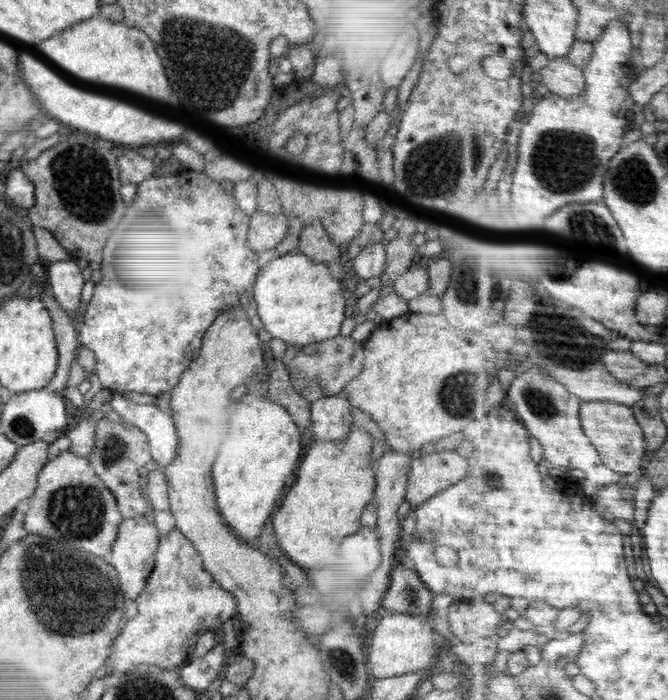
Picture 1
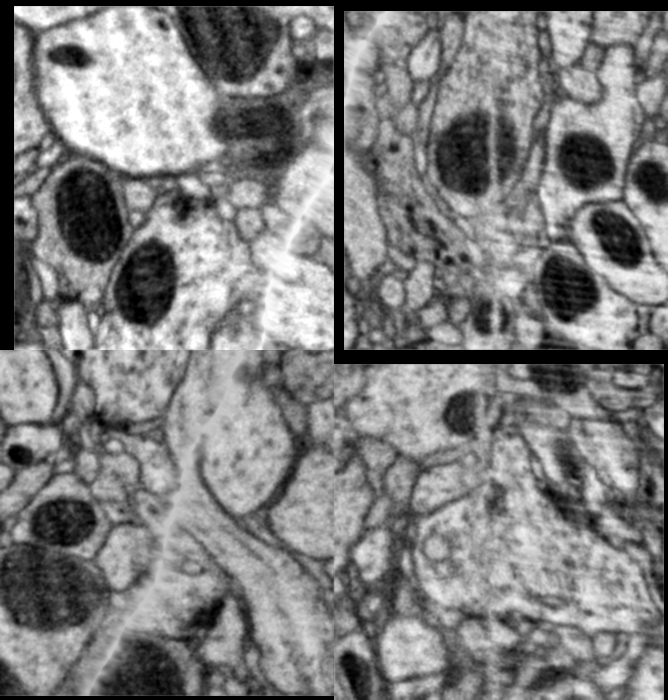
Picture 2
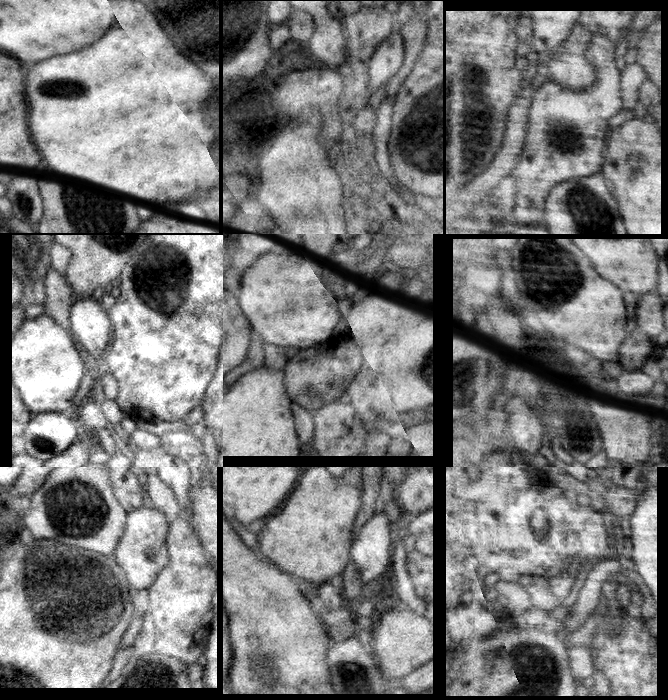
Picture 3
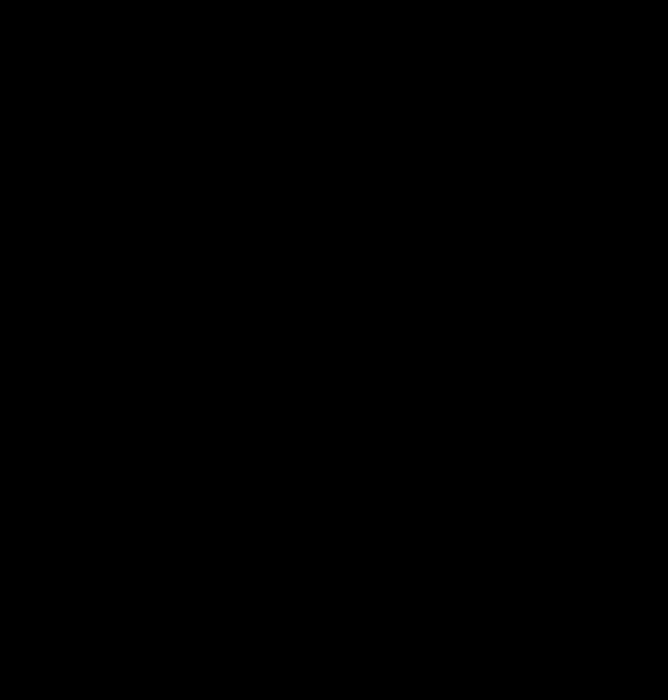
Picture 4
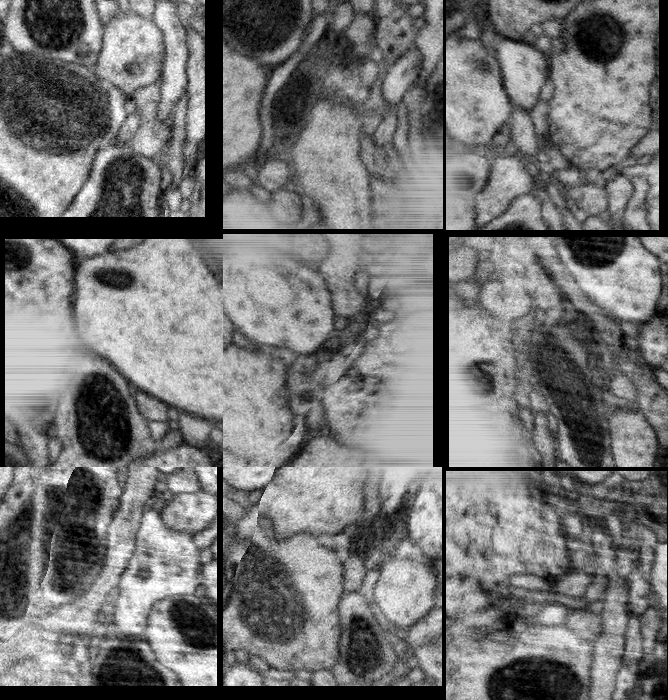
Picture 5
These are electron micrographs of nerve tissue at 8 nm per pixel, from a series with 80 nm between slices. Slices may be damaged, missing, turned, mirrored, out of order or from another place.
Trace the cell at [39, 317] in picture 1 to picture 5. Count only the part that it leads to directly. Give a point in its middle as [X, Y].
[462, 86]

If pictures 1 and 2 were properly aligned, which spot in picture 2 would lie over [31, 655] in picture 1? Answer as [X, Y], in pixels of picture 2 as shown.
[4, 643]

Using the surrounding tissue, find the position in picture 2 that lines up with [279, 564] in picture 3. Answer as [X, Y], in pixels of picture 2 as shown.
[287, 545]

